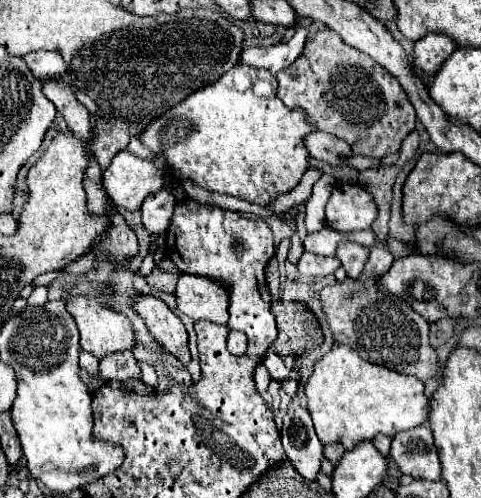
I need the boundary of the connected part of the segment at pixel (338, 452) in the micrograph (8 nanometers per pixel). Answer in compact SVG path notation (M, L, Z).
M334 443L334 445L326 445L326 447L324 447L324 457L326 457L326 459L330 459L330 461L336 465L336 463L342 459L344 451L346 451L346 449L344 449L340 443Z

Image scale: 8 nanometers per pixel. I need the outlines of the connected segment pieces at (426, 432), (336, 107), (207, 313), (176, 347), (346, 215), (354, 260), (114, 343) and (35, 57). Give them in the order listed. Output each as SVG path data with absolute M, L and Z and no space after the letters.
M428 425L414 427L410 431L400 431L392 437L392 449L390 449L392 459L398 463L400 471L404 475L412 475L414 479L430 479L430 481L440 481L442 469L440 469L440 459L436 453L436 447L432 443L432 433Z
M322 29L304 45L302 55L276 75L278 97L286 107L302 107L318 129L344 139L354 153L386 157L400 151L404 137L416 127L416 113L406 93L372 57L346 45L334 31Z
M180 275L176 291L174 291L178 309L198 319L208 319L214 323L226 323L228 321L228 297L226 291L214 283L206 281L206 277L190 277Z
M140 295L136 301L136 311L146 321L148 331L154 335L154 339L168 349L176 359L180 359L184 365L190 363L190 351L188 351L188 333L182 325L182 321L166 307L162 299Z
M356 183L336 185L326 203L326 223L342 233L370 229L376 215L372 195Z
M342 241L336 249L336 257L342 261L342 265L350 277L358 277L358 273L362 271L362 267L366 263L368 253L370 253L368 247L352 243L352 241Z
M74 295L74 297L66 299L66 309L78 325L80 347L84 351L92 353L94 357L102 359L108 353L116 353L116 351L124 351L124 349L134 347L134 341L132 341L134 333L130 327L130 319L122 311L104 303L104 299L100 299L96 295Z
M38 51L38 53L30 53L26 57L22 57L26 61L26 65L30 67L30 71L34 71L38 77L42 75L58 75L64 73L66 65L62 61L62 57L54 51Z

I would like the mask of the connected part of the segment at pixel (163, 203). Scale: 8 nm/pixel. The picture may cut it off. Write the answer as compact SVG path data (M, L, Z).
M166 189L148 195L142 203L142 223L146 229L150 233L164 233L172 221L174 205L176 197Z

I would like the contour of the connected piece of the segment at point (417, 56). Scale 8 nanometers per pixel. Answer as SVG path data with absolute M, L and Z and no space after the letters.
M428 33L426 37L416 41L414 51L414 63L424 73L436 73L440 65L452 55L456 49L456 41L452 41L448 35L442 33Z

